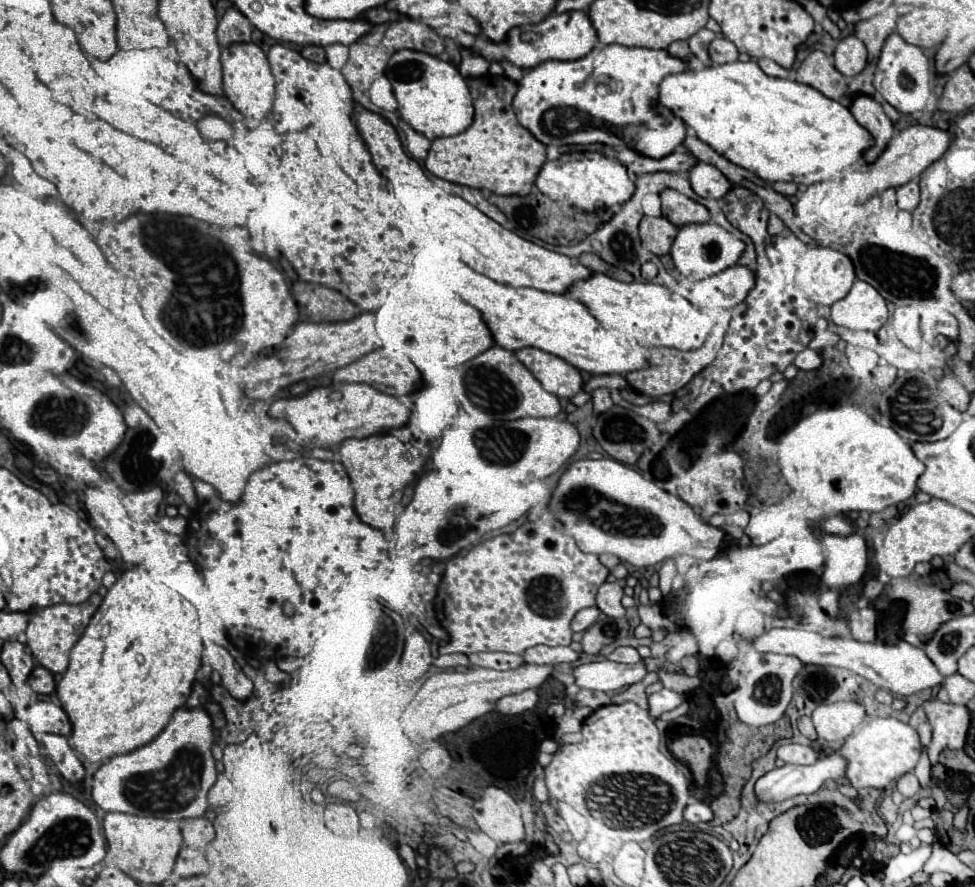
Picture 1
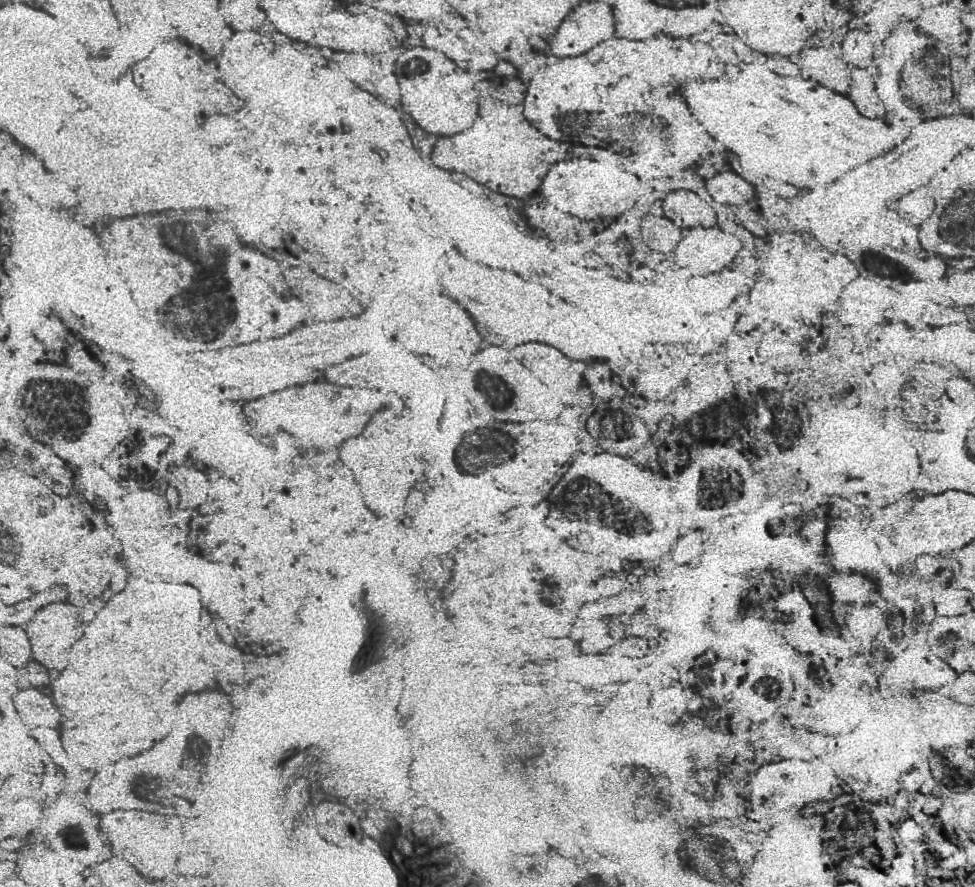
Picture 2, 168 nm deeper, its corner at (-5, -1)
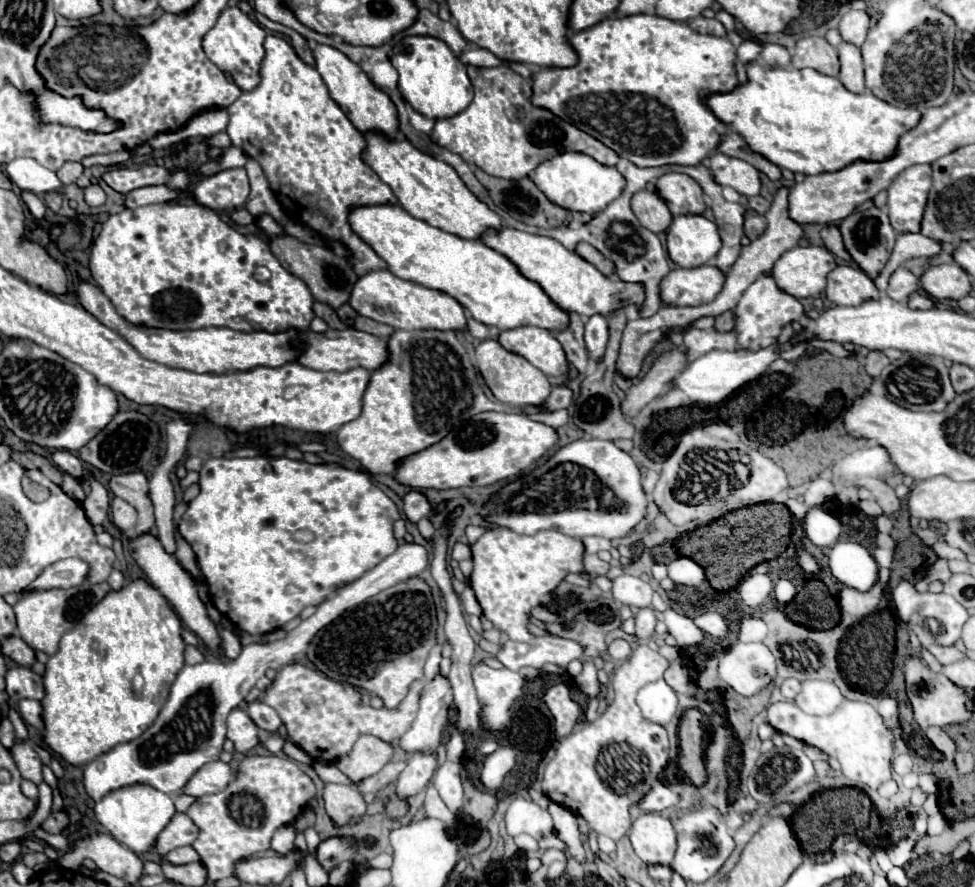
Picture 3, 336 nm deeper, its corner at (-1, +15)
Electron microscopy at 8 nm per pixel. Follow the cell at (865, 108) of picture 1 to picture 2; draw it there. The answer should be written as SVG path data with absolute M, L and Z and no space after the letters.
M862 68L852 70L852 90L848 98L860 116L882 118L886 114L886 108L876 94L874 78L868 70L862 70Z

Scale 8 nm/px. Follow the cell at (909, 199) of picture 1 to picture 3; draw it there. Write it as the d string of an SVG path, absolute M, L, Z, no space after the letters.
M916 164L896 176L888 188L888 216L898 234L920 232L922 214L932 188L930 164Z

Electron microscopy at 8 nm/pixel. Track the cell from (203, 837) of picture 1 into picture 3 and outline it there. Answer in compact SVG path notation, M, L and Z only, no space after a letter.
M176 814L170 824L158 834L158 840L154 842L154 850L164 856L166 852L178 848L178 846L188 846L196 840L198 828L196 824L186 816L186 814Z

